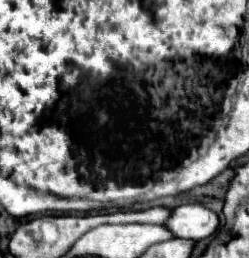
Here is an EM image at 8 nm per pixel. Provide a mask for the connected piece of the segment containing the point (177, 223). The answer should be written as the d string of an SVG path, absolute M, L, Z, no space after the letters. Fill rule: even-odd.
M202 204L176 206L164 226L182 240L202 240L216 232L218 216Z

